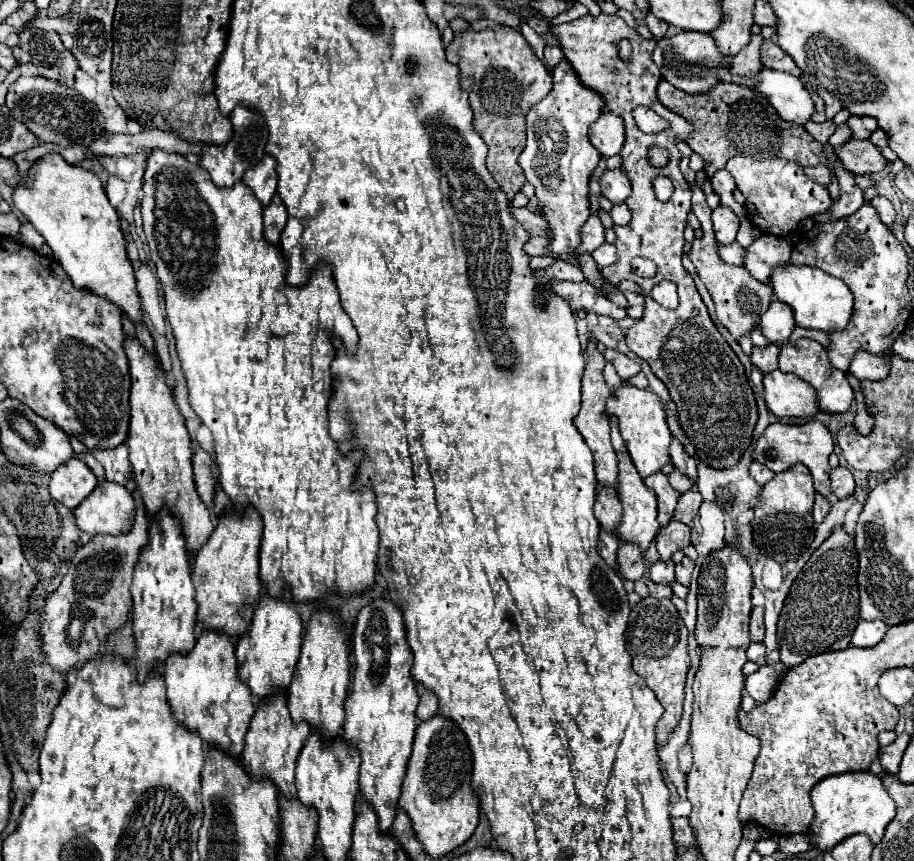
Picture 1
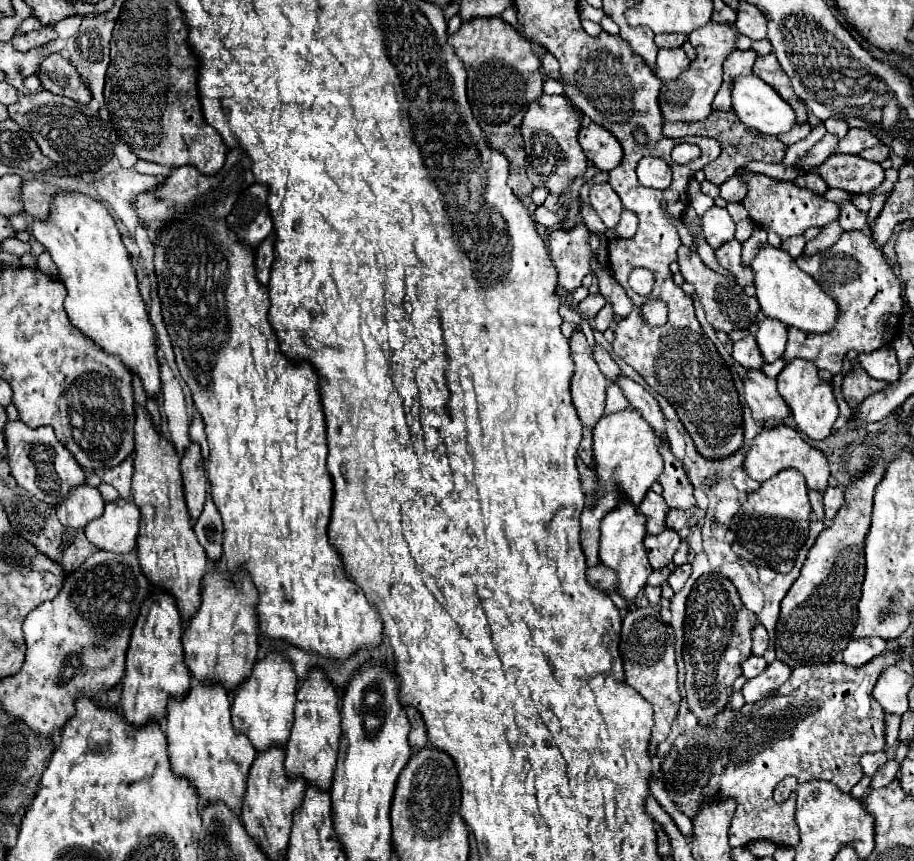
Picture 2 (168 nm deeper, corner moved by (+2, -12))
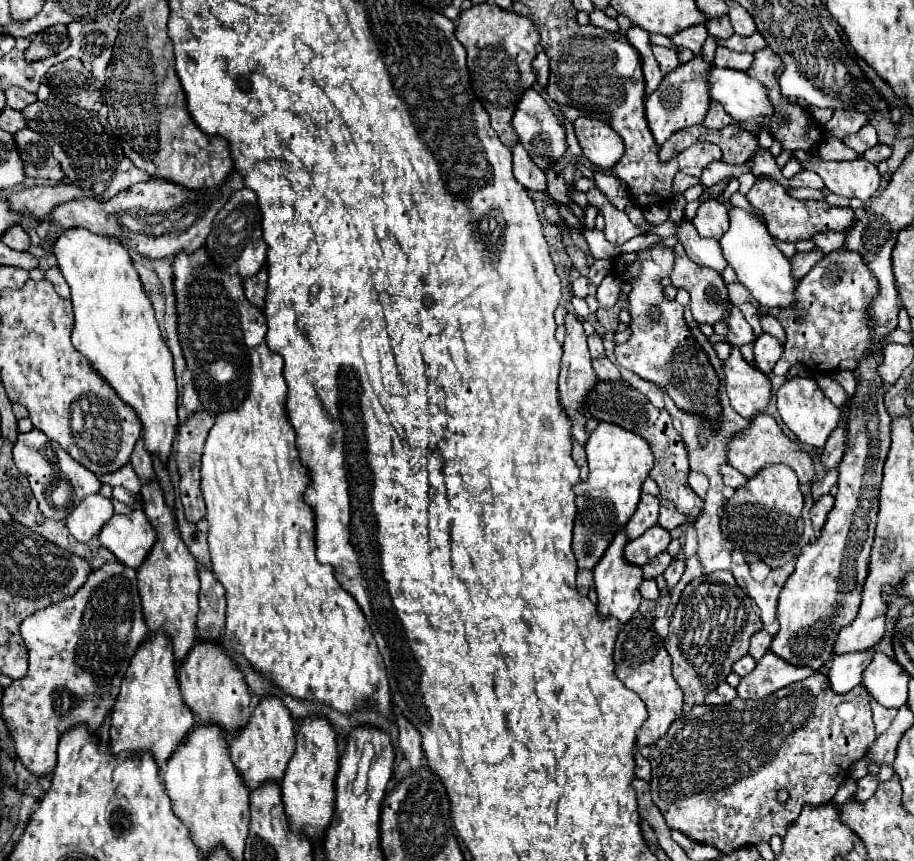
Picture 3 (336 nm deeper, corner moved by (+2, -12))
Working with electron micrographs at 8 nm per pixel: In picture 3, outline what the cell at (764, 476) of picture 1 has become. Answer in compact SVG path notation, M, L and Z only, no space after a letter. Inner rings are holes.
M721 464L721 476L723 476L723 482L731 488L739 488L739 486L743 486L743 482L747 482L747 478L741 472L737 472L735 468L731 468L729 464Z

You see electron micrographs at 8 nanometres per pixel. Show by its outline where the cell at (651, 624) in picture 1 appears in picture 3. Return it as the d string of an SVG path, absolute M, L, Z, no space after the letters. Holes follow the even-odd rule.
M635 614L619 632L615 642L615 676L633 690L647 706L649 718L637 732L637 746L649 746L657 742L671 726L671 722L681 714L683 706L683 690L671 676L671 658L663 646L663 640L657 636L653 628L653 620L643 614Z

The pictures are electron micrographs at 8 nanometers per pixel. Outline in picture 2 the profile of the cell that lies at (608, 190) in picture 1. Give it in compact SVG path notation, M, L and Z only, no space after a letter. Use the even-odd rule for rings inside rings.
M609 184L591 186L591 206L599 214L599 218L607 224L607 228L613 228L619 222L619 216L623 212L621 198Z

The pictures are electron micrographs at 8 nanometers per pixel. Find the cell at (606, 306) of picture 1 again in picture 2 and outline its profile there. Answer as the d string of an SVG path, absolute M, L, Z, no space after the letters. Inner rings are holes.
M589 294L585 300L579 302L579 312L585 314L587 318L593 318L603 306L605 306L605 300L601 294Z

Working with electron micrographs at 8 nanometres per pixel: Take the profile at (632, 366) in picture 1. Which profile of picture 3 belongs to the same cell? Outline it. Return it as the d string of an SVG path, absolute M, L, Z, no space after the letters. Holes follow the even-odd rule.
M591 334L591 336L587 336L587 344L589 344L591 358L599 358L599 356L605 354L605 350L603 350L603 342L601 342L601 336L599 336L599 334Z

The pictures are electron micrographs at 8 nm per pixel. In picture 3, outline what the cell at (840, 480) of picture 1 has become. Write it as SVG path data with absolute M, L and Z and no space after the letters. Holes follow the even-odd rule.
M827 494L827 496L821 496L813 508L811 508L811 524L813 524L813 530L819 532L827 520L827 512L833 508L833 496Z

